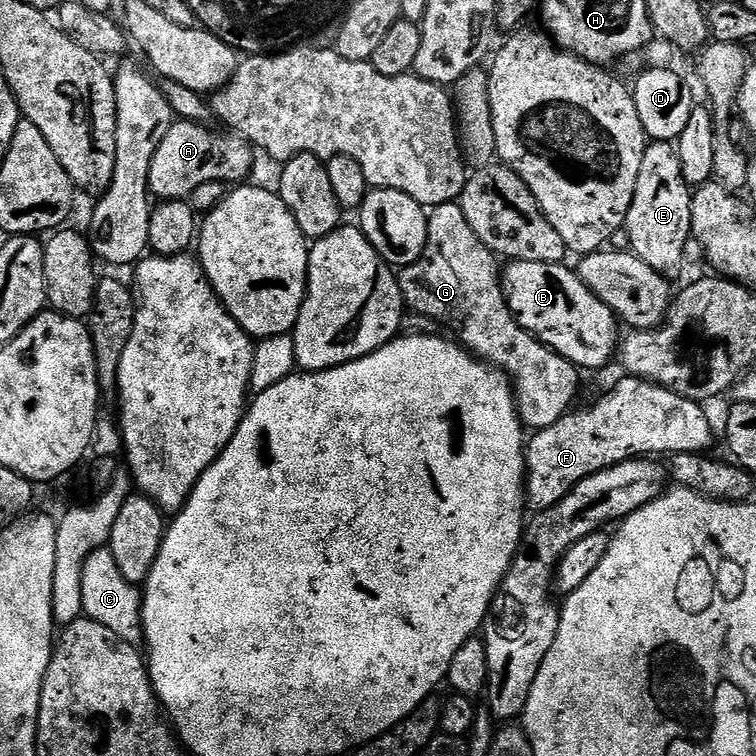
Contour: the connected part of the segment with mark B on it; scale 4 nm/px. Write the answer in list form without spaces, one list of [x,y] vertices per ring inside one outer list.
[[[513,260],[508,266],[509,268],[505,267],[503,269],[502,283],[506,289],[512,314],[526,331],[531,332],[533,336],[537,336],[542,343],[547,344],[559,356],[564,356],[581,370],[604,368],[611,362],[612,356],[614,360],[618,352],[618,345],[622,340],[621,325],[618,323],[618,318],[610,310],[610,306],[606,306],[606,302],[602,302],[602,298],[595,296],[580,281],[579,275],[573,269],[571,272],[567,268],[567,263],[547,264],[546,262]]]

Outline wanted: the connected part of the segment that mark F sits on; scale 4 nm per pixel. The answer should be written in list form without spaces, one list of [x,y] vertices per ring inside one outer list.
[[[625,375],[601,400],[593,402],[589,408],[577,407],[569,411],[554,426],[546,426],[535,433],[536,436],[527,441],[525,449],[525,493],[529,509],[541,512],[566,498],[578,482],[590,478],[590,474],[598,474],[615,464],[627,460],[648,458],[652,452],[694,452],[704,454],[712,444],[712,424],[704,413],[703,403],[686,398],[675,392],[673,388],[663,388],[649,380],[641,380],[639,376]]]

